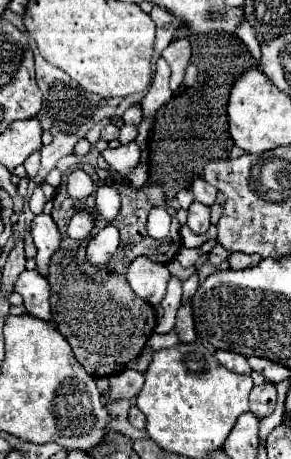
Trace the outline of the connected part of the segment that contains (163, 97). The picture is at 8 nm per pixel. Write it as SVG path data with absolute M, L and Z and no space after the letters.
M158 58L158 62L156 62L156 74L154 74L150 92L142 100L142 112L144 112L146 118L152 118L156 114L156 110L164 102L170 100L172 90L168 86L168 80L170 80L170 66L168 66L168 62L164 58Z

